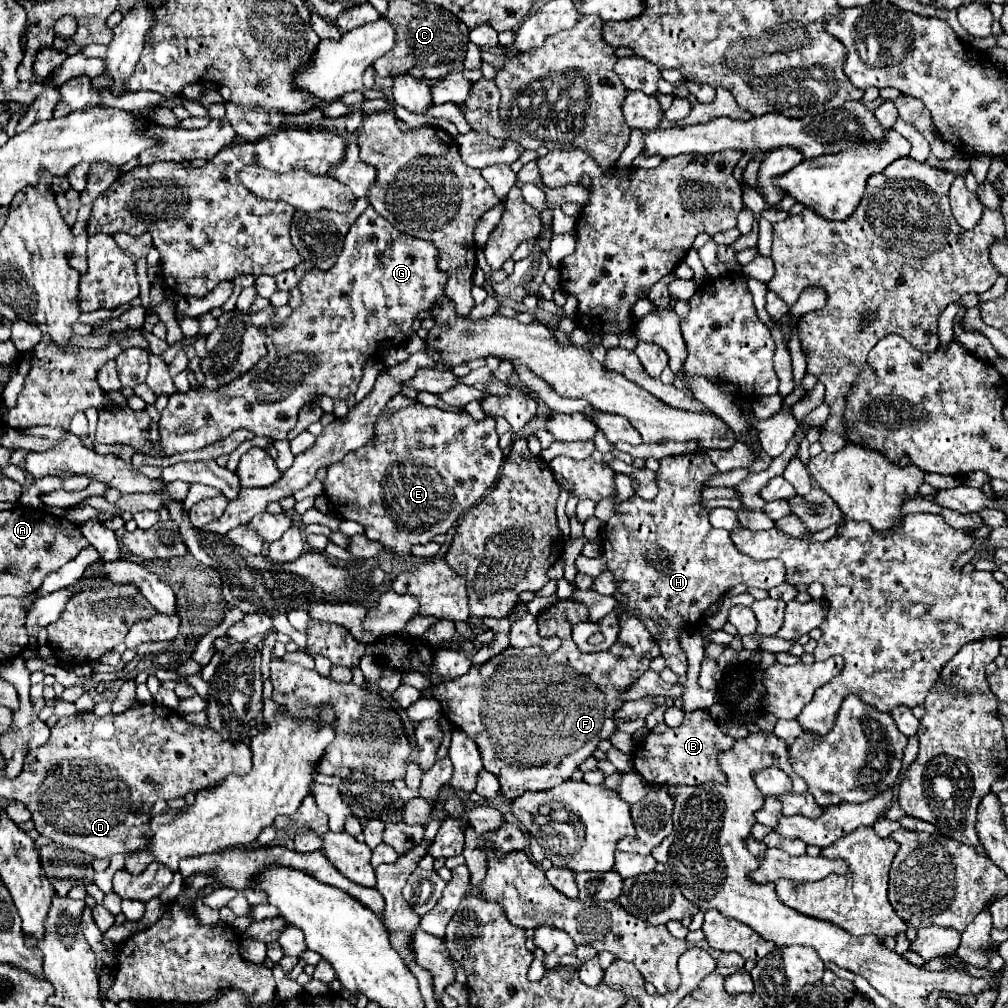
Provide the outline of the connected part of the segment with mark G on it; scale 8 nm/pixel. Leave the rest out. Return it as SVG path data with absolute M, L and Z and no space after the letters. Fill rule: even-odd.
M368 208L350 226L336 264L330 270L310 268L298 282L302 292L300 308L292 310L290 318L280 324L276 318L272 318L266 326L262 326L266 334L266 356L260 360L260 364L256 364L256 368L252 368L252 372L246 372L222 392L208 392L204 388L202 392L188 390L170 396L158 424L160 452L164 456L172 456L178 452L200 450L226 438L238 428L246 428L256 436L284 440L288 430L296 424L298 412L304 404L310 404L320 396L346 400L348 394L354 394L358 388L366 358L376 358L382 346L404 344L414 334L412 324L416 316L424 310L432 310L444 294L448 274L438 268L438 260L440 252L432 242L396 232L388 220L384 220L376 210Z

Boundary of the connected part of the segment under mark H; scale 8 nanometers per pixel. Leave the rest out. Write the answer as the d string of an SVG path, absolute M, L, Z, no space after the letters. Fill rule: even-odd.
M688 452L678 456L666 456L660 460L660 468L656 470L656 484L658 496L654 500L642 500L636 494L626 502L616 504L612 510L610 520L602 530L602 556L600 558L587 558L581 554L576 559L576 569L592 578L598 578L602 572L612 572L616 580L614 598L620 602L612 612L608 612L600 622L580 622L572 628L574 642L582 652L602 652L616 642L616 632L620 624L620 614L638 610L640 614L650 616L660 626L660 636L656 638L660 646L660 656L666 660L666 666L682 676L686 674L686 654L680 650L680 632L696 628L704 620L704 612L716 604L732 586L746 584L750 588L770 590L784 582L784 566L780 560L766 560L756 562L750 556L744 556L730 540L728 530L714 530L708 522L708 510L702 508L700 490L704 488L702 482L716 474L716 466L710 462L706 452Z

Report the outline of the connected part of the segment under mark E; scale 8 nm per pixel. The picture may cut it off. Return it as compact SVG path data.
M420 402L398 410L392 418L380 415L374 426L374 436L356 452L350 452L338 464L328 468L324 494L336 514L364 526L370 540L384 544L396 558L410 560L410 546L426 544L438 534L446 534L460 514L472 508L498 478L504 454L498 446L494 418L474 420L468 412L442 410Z

